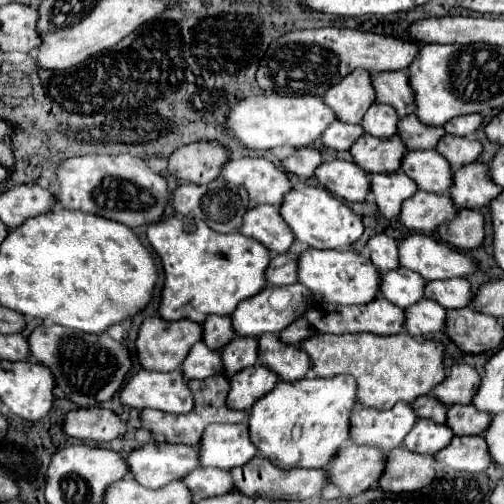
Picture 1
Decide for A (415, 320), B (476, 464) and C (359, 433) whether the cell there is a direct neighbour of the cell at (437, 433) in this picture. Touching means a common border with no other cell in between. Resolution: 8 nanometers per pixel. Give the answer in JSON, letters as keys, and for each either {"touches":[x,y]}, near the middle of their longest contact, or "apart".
{"A":"apart","B":{"touches":[445,446]},"C":{"touches":[408,431]}}

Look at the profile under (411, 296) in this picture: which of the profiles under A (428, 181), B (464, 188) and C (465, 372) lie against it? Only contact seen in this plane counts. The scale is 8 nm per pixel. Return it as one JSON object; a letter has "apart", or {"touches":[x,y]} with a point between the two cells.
{"A":"apart","B":"apart","C":"apart"}

